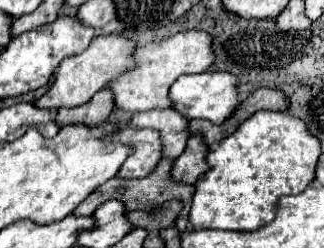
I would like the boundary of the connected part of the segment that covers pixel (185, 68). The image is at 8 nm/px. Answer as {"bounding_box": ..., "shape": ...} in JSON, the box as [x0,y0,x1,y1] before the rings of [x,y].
{"bounding_box":[107,29,215,113],"shape":[[[203,29],[183,31],[173,37],[161,39],[157,43],[149,43],[145,47],[139,47],[135,53],[135,59],[137,59],[135,69],[119,75],[115,81],[111,81],[107,85],[115,93],[115,105],[119,109],[131,111],[131,113],[165,109],[165,107],[173,105],[173,101],[169,99],[169,89],[179,75],[203,73],[213,65],[213,61],[215,61],[213,35]]]}

